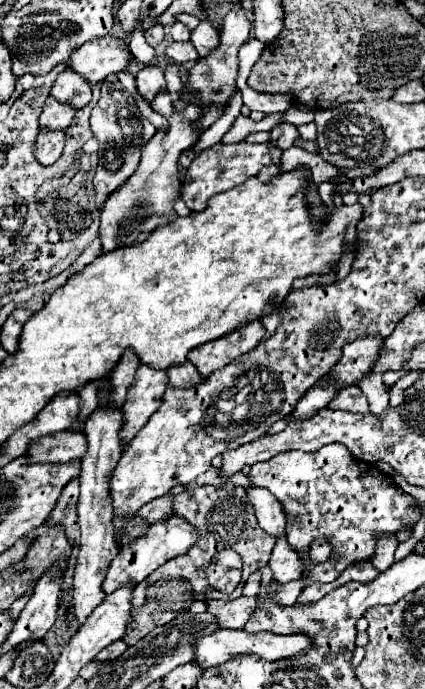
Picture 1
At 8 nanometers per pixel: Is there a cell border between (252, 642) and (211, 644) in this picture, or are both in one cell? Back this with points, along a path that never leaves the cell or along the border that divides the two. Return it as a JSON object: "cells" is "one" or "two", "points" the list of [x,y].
{"cells":"one","points":[[231,642]]}

